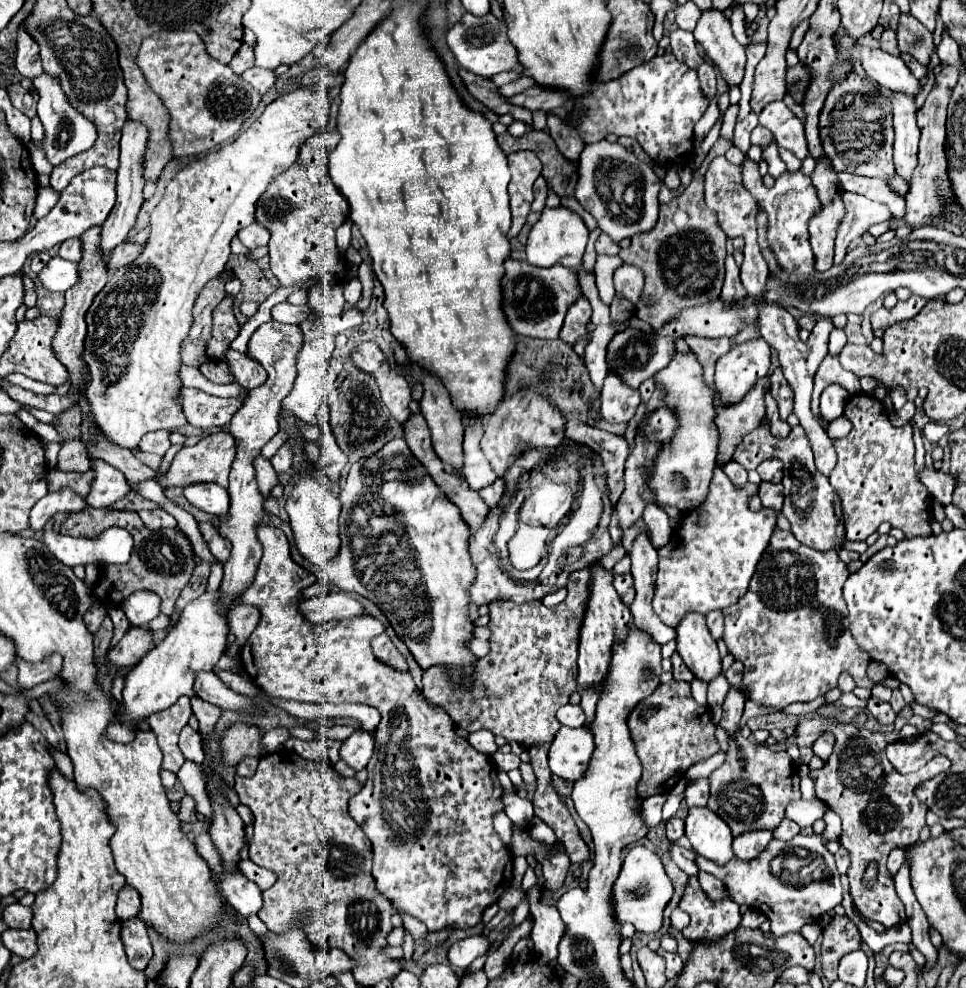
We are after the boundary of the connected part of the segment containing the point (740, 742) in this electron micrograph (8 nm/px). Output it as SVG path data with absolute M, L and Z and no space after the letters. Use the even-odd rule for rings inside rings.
M741 731L727 737L729 751L725 763L709 775L709 803L707 807L717 813L733 831L741 835L745 831L769 829L773 831L783 821L785 807L791 799L801 799L799 791L799 769L793 765L785 751L771 751L765 745L757 745L745 737ZM743 753L743 759L739 755Z

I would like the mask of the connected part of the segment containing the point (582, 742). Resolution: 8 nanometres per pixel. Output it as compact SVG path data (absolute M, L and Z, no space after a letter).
M585 725L579 729L561 727L551 743L549 767L557 777L563 777L567 781L579 781L589 769L593 751L593 735Z

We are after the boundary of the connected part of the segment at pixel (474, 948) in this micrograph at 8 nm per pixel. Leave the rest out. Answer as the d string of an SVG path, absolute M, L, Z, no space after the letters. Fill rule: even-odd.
M473 935L473 937L465 937L457 943L453 943L449 947L449 953L447 953L447 959L453 967L459 967L459 969L467 969L471 965L471 961L479 955L483 955L487 949L489 949L489 941L481 935Z

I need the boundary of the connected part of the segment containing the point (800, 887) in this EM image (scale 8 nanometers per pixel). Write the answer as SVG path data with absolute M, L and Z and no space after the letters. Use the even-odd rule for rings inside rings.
M799 833L791 841L771 839L759 857L749 861L733 859L727 863L727 867L719 867L699 855L695 857L695 863L699 869L725 881L725 887L739 905L749 905L751 909L759 909L765 917L769 917L773 935L785 935L799 931L807 923L815 923L843 899L835 857L829 853L819 835L807 837Z

